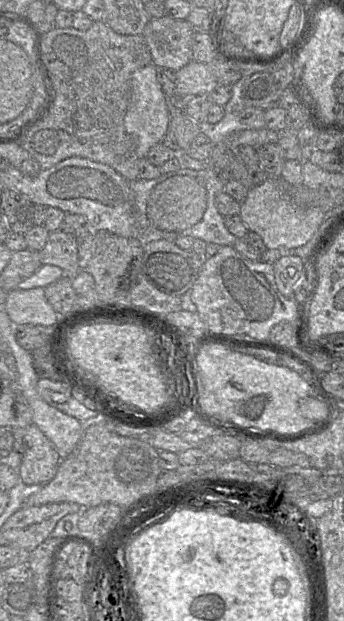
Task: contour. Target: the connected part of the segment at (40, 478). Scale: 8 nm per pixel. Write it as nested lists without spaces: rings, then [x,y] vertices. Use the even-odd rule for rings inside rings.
[[[36,425],[23,429],[24,454],[18,469],[19,481],[26,485],[45,485],[55,476],[61,461],[52,442]]]

